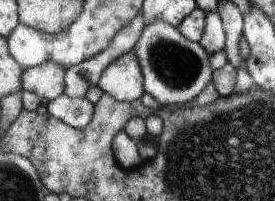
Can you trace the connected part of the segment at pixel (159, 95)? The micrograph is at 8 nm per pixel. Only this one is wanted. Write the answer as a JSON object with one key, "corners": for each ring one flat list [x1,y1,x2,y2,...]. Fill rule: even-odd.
{"corners":[[155,19,146,25,132,51,144,76,144,91,162,106,190,104,210,86,214,71,209,62,210,55,198,42,186,39,169,23]]}

